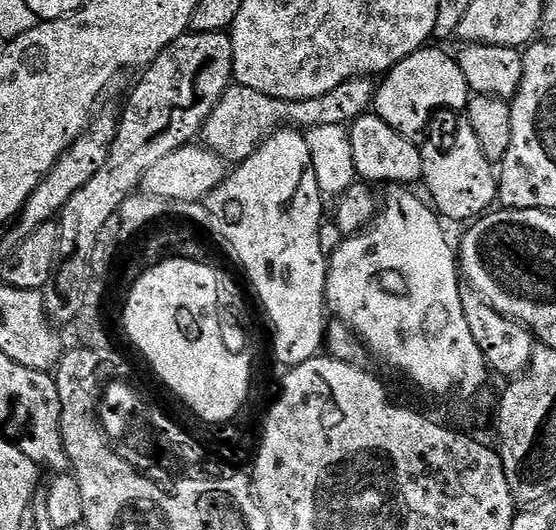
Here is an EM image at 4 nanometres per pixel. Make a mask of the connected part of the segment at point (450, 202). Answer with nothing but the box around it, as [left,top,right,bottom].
[422,120,498,223]

